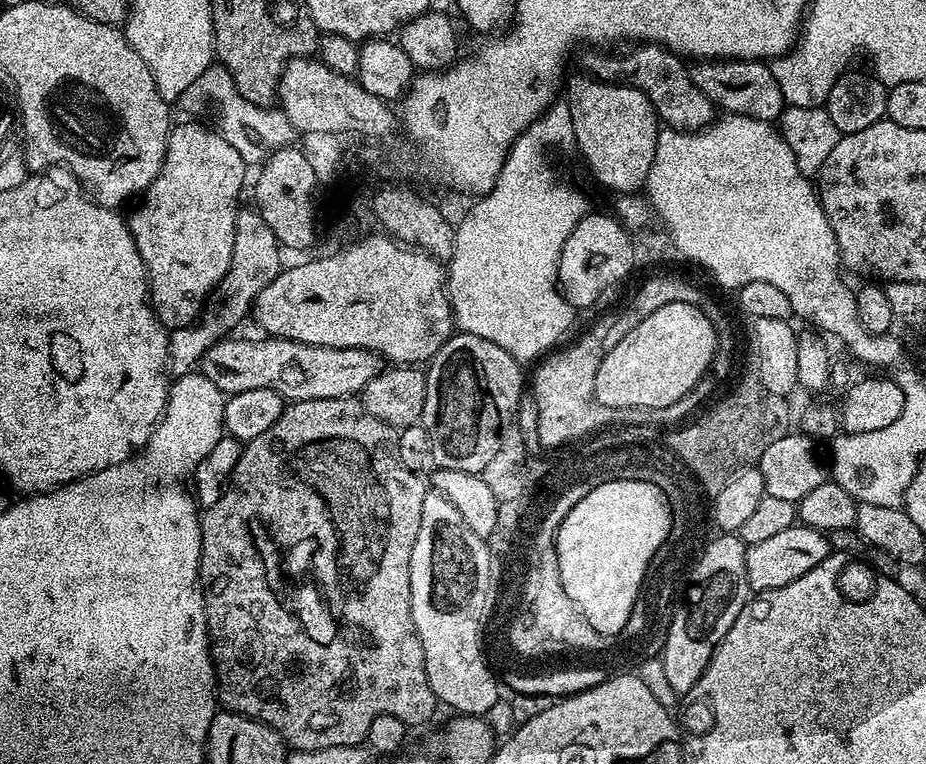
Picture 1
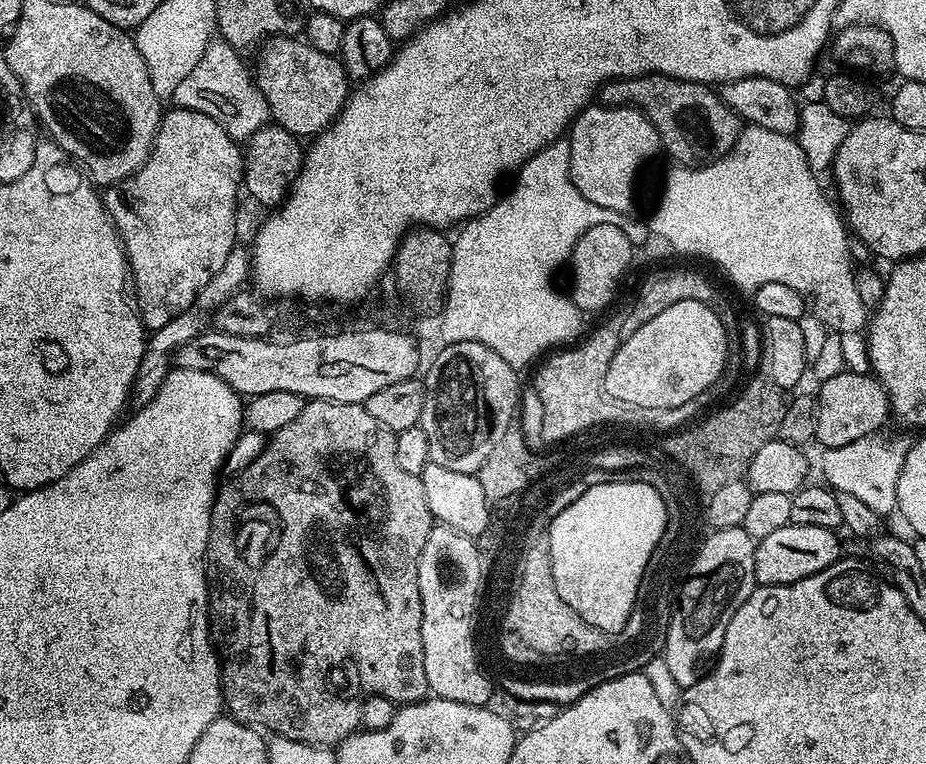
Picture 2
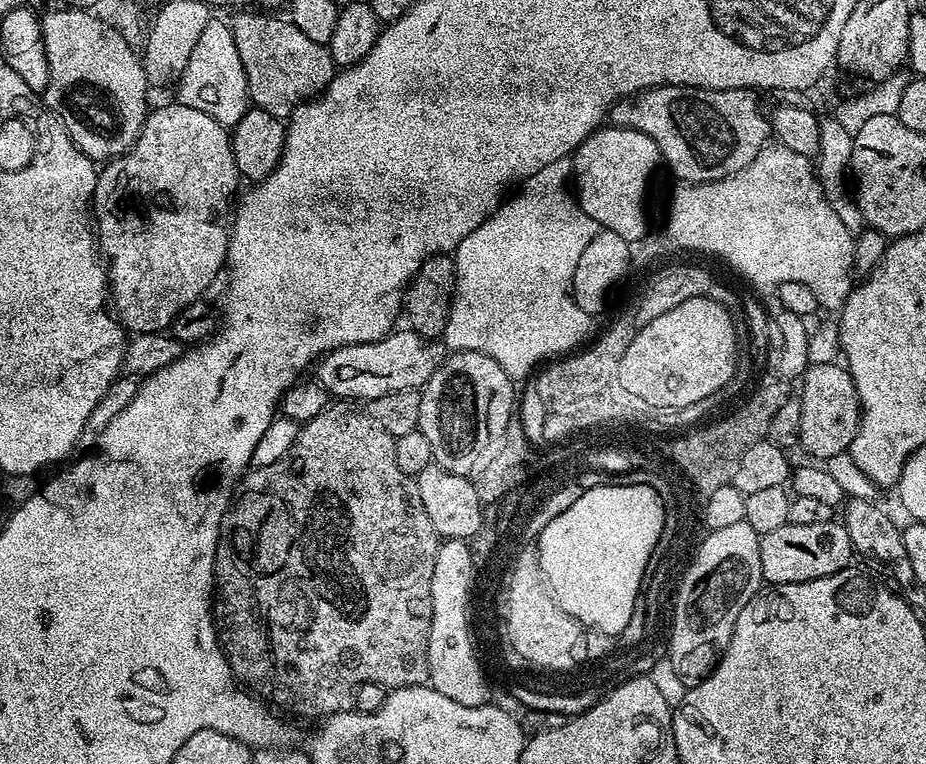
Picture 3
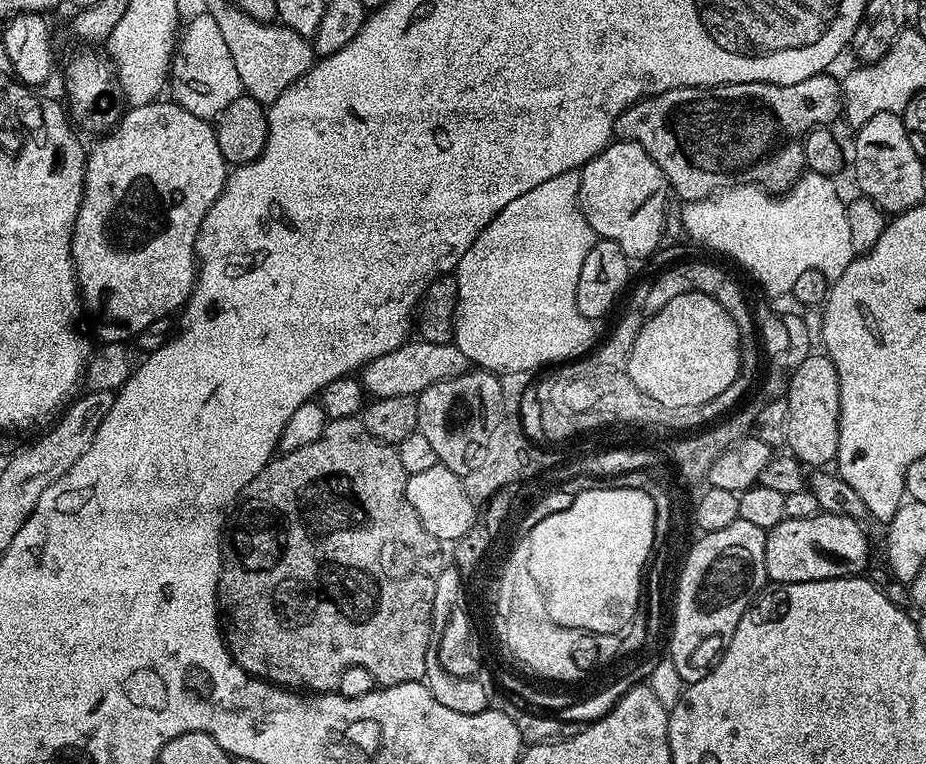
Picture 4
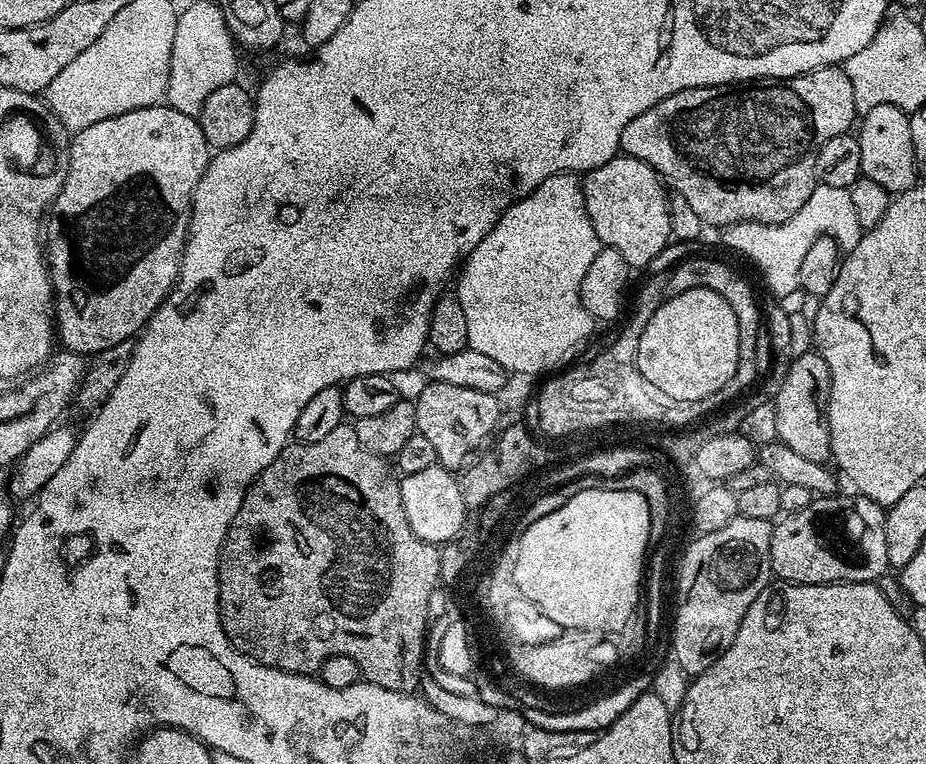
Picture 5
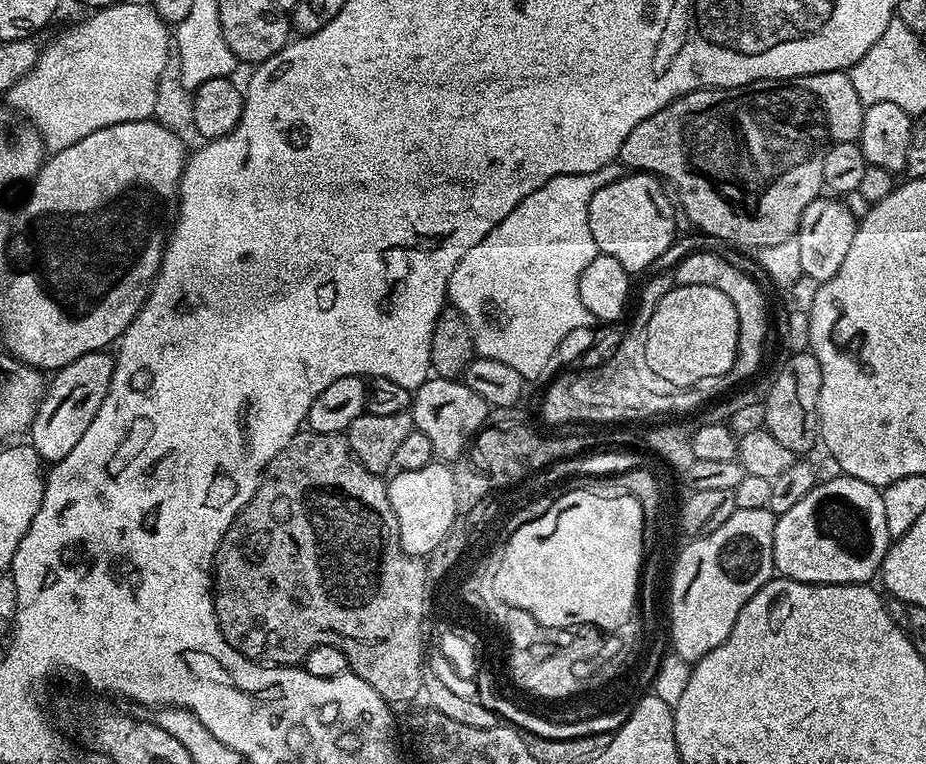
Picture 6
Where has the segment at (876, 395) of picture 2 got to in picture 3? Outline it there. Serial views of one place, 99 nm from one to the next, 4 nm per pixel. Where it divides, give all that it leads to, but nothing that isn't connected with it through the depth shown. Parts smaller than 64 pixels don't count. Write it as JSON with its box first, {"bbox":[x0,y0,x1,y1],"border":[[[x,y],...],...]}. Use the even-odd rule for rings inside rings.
{"bbox":[798,363,860,462],"border":[[[843,363],[834,364],[813,364],[802,377],[799,385],[798,397],[801,402],[801,424],[799,435],[799,447],[804,447],[806,451],[817,461],[825,462],[831,456],[847,453],[852,446],[852,439],[856,436],[856,431],[860,425],[860,399],[858,390],[854,386],[852,376]]]}

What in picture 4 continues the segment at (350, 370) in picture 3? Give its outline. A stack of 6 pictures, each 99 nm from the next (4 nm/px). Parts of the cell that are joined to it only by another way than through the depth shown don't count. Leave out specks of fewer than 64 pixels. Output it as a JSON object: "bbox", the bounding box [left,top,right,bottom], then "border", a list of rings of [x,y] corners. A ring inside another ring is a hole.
{"bbox":[358,338,470,398],"border":[[[419,338],[409,339],[398,350],[390,350],[382,358],[374,358],[364,365],[358,379],[364,385],[364,391],[372,398],[398,398],[399,396],[419,397],[434,382],[449,380],[452,376],[461,376],[469,371],[470,365],[466,354],[458,350],[455,342],[439,344],[426,342]]]}

